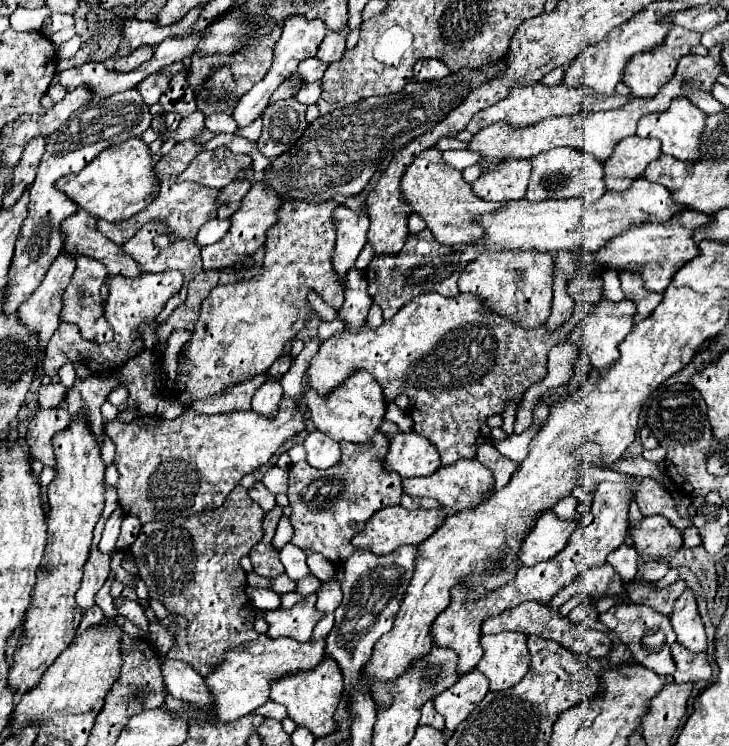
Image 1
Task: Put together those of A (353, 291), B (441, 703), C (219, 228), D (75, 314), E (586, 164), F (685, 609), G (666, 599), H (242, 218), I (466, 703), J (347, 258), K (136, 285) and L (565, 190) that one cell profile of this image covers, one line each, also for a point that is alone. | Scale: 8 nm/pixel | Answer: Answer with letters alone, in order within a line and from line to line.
A
B I
C
D
E L
F
G
H
J
K

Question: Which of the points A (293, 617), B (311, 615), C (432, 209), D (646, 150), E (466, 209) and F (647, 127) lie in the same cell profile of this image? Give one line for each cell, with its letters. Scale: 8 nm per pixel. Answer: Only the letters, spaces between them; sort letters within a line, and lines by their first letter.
A B
C E
D
F

